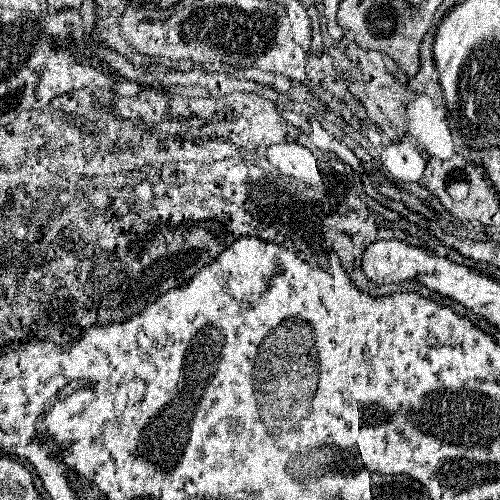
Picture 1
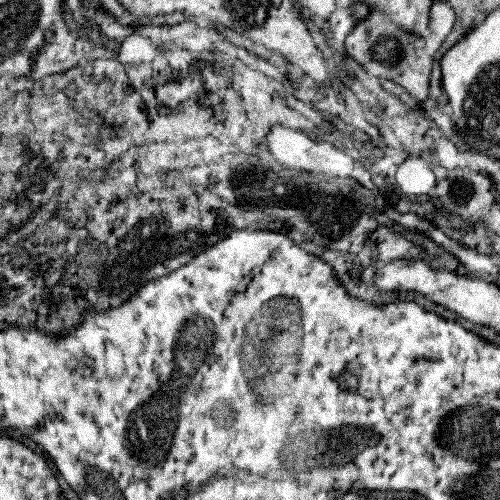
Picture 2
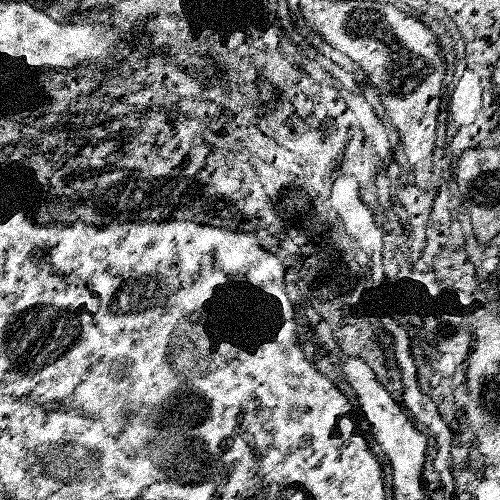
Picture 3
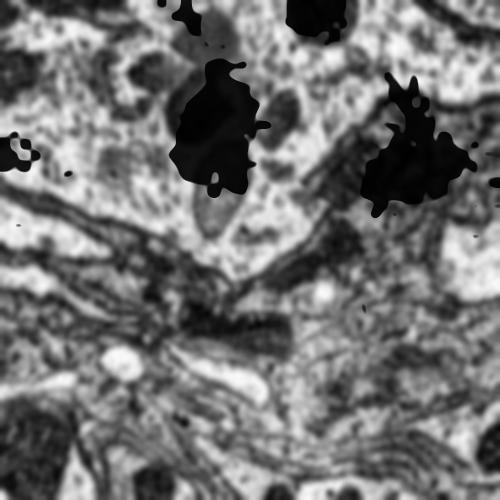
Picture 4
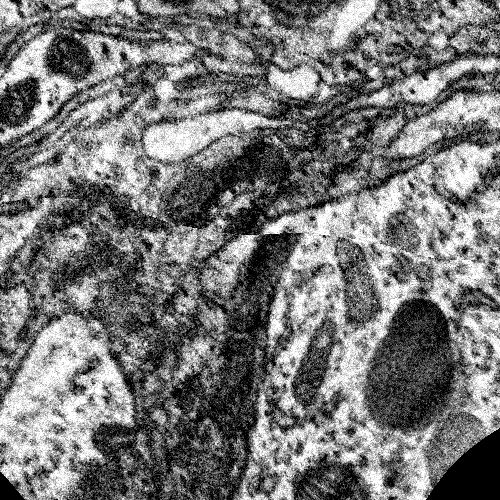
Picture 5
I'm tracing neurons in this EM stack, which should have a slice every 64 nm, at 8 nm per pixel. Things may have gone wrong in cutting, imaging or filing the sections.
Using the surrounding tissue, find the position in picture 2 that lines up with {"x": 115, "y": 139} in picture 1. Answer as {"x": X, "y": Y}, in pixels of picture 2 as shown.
{"x": 106, "y": 113}

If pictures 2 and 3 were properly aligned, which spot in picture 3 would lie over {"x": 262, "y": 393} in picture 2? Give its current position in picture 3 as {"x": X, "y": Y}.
{"x": 170, "y": 374}

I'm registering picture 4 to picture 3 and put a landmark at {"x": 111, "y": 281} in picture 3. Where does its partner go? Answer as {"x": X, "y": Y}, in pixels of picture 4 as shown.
{"x": 306, "y": 112}

